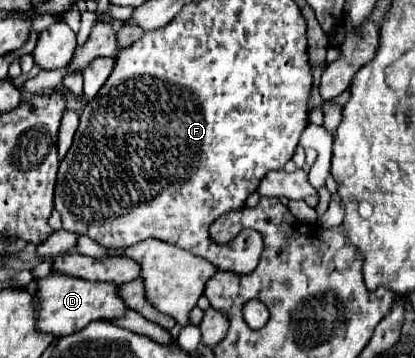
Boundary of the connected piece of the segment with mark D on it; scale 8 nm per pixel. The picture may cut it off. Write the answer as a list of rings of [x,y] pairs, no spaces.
[[[65,274],[43,278],[37,290],[41,302],[37,330],[49,332],[53,336],[69,336],[85,328],[91,320],[119,318],[119,314],[127,312],[127,306],[123,306],[123,298],[119,298],[115,290],[119,290],[119,286],[109,282],[91,282],[83,278],[71,278]]]

